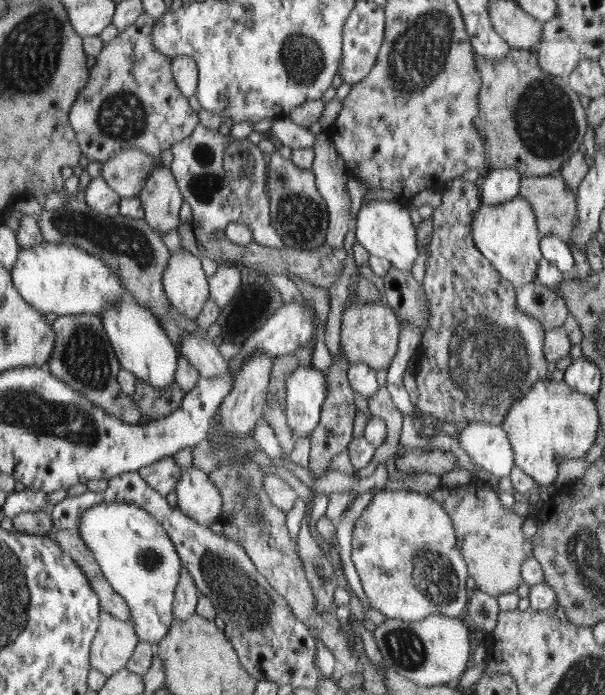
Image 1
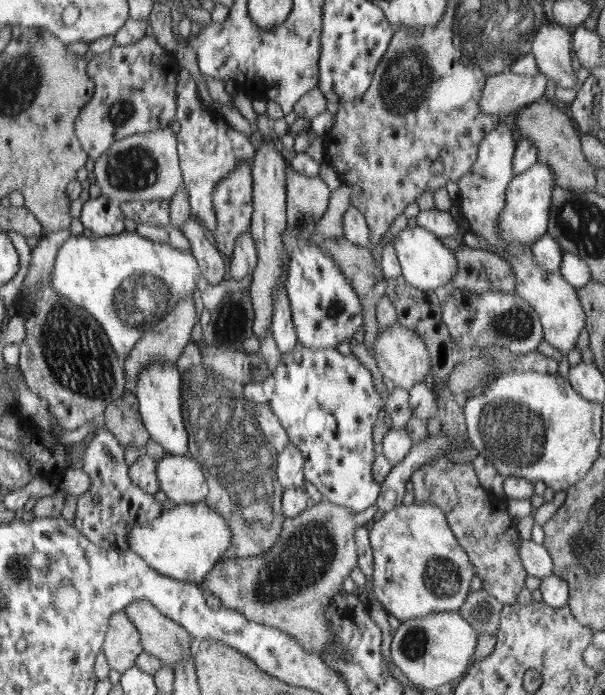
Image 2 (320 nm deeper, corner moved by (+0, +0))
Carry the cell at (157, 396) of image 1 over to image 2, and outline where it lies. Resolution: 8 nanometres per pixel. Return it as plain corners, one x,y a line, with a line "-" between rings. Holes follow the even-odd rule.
134,393
112,401
102,418
105,427
118,439
123,448
135,446
142,449
151,437
143,425

